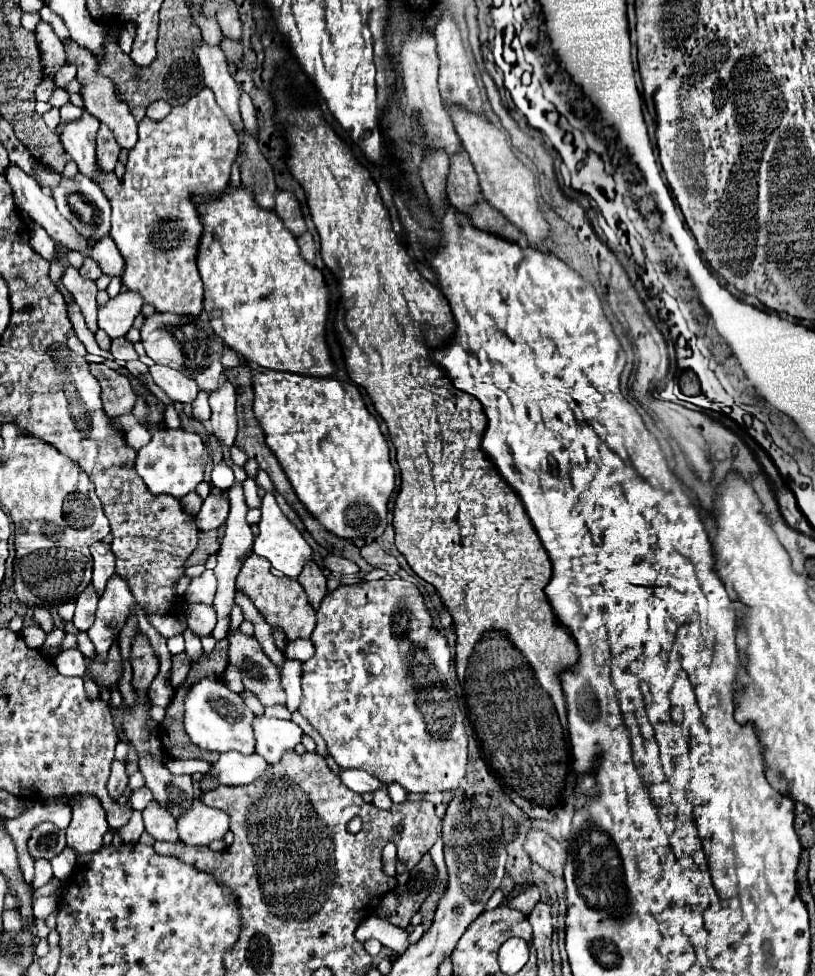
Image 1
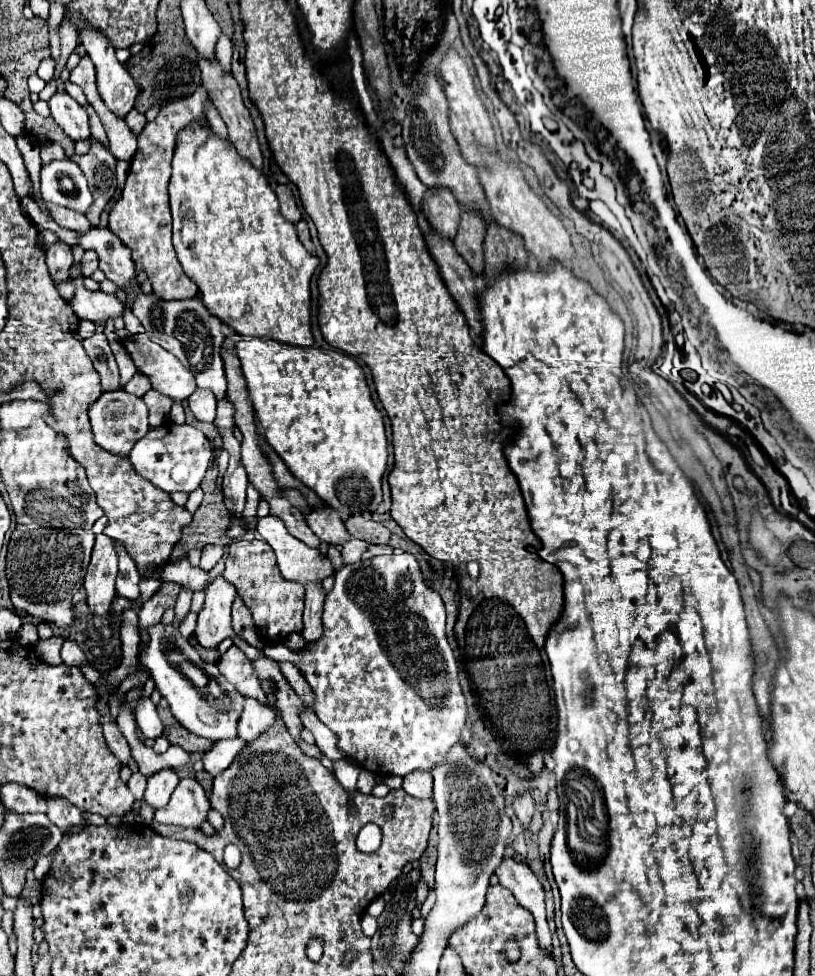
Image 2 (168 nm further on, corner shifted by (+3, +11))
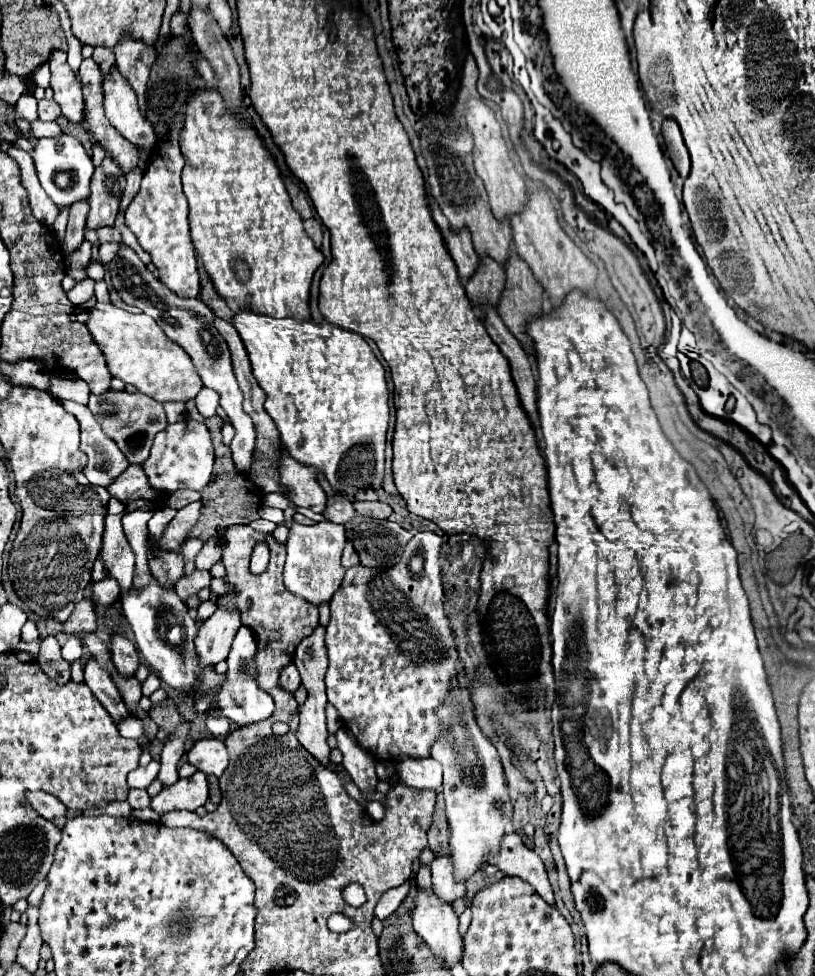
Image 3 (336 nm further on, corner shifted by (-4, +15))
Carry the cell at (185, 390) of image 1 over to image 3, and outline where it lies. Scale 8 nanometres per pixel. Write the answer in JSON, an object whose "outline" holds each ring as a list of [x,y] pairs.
{"outline":[[[96,302],[94,308],[88,310],[90,318],[86,322],[94,342],[98,344],[104,360],[106,360],[106,366],[110,370],[110,374],[114,378],[120,378],[122,382],[126,384],[132,384],[136,386],[138,392],[154,398],[156,402],[188,402],[192,398],[196,398],[196,394],[202,390],[202,380],[190,360],[190,356],[172,340],[168,340],[168,336],[164,334],[164,330],[156,324],[156,320],[148,314],[134,314],[134,312],[128,312],[126,308],[120,308],[112,302]]]}

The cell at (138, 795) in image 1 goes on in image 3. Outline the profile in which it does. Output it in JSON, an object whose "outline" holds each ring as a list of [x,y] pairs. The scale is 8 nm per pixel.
{"outline":[[[152,760],[148,766],[138,766],[136,770],[132,770],[128,774],[128,786],[130,788],[148,788],[150,782],[158,776],[160,770],[160,762]]]}

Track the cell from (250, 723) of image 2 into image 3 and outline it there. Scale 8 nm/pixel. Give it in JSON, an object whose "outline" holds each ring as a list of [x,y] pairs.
{"outline":[[[240,628],[236,638],[234,638],[234,644],[232,644],[232,650],[226,658],[228,662],[228,670],[226,670],[226,682],[222,686],[222,690],[218,692],[218,710],[232,722],[236,722],[238,726],[246,726],[246,724],[256,724],[256,722],[262,722],[266,718],[272,716],[274,712],[274,700],[268,692],[264,692],[258,682],[256,682],[256,676],[258,676],[258,668],[256,668],[256,640],[254,640],[254,634],[250,632],[250,628]]]}

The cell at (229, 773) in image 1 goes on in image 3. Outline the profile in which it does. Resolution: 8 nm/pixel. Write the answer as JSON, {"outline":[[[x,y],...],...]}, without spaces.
{"outline":[[[206,738],[194,742],[194,746],[188,752],[188,762],[204,774],[222,776],[222,772],[228,766],[228,752],[222,740]]]}

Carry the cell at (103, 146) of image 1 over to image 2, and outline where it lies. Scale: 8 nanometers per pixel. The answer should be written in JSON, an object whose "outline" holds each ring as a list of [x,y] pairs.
{"outline":[[[91,138],[89,152],[83,156],[75,156],[75,162],[81,166],[89,182],[89,188],[95,196],[95,204],[91,206],[91,212],[101,212],[101,208],[105,208],[107,204],[107,198],[111,198],[117,188],[115,156],[105,144]]]}

